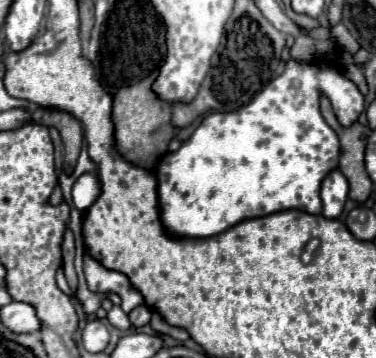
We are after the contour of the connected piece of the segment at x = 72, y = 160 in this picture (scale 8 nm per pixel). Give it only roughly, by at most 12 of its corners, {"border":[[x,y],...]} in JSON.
{"border":[[36,108],[34,122],[64,140],[64,164],[74,168],[82,150],[80,122],[58,110]]}

